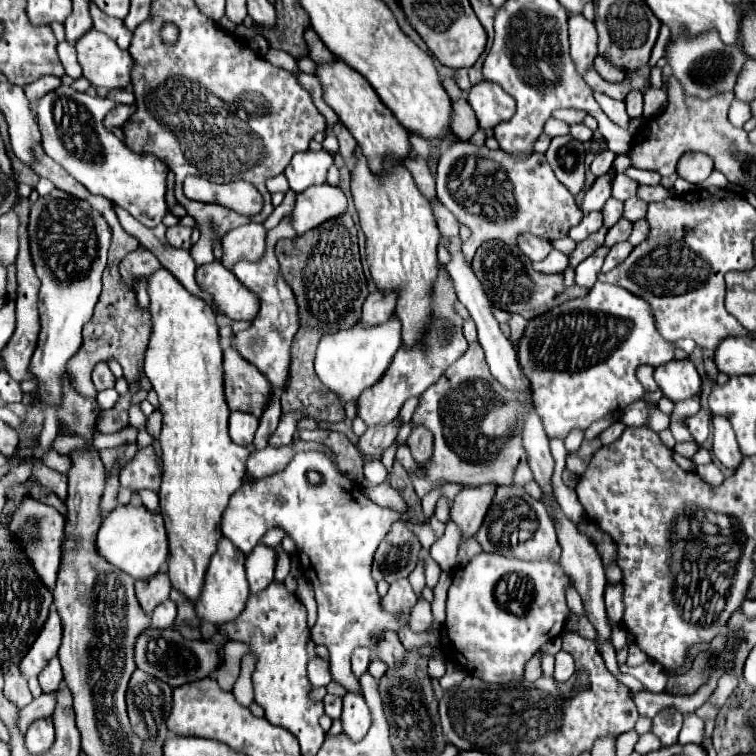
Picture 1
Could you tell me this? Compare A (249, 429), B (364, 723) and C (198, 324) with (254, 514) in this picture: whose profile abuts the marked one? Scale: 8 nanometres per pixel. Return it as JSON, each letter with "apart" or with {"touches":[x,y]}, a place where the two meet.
{"A":"apart","B":{"touches":[354,693]},"C":{"touches":[226,507]}}

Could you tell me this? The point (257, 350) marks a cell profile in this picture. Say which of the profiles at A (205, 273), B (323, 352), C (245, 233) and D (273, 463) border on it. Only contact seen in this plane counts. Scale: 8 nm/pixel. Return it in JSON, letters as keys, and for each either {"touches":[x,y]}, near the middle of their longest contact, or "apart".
{"A":{"touches":[249,289]},"B":"apart","C":{"touches":[258,259]},"D":"apart"}

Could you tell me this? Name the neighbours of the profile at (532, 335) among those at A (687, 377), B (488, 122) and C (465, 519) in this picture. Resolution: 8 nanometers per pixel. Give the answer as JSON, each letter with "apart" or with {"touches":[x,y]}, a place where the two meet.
{"A":{"touches":[666,363]},"B":"apart","C":"apart"}

